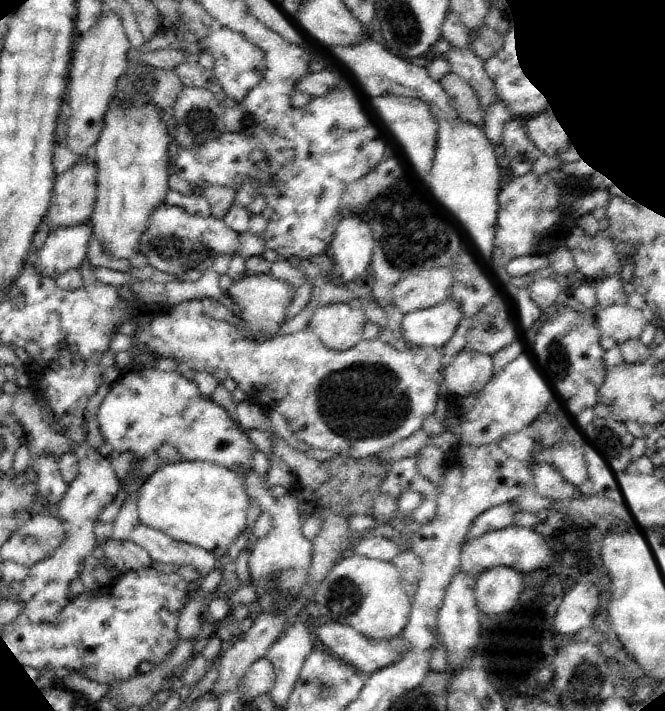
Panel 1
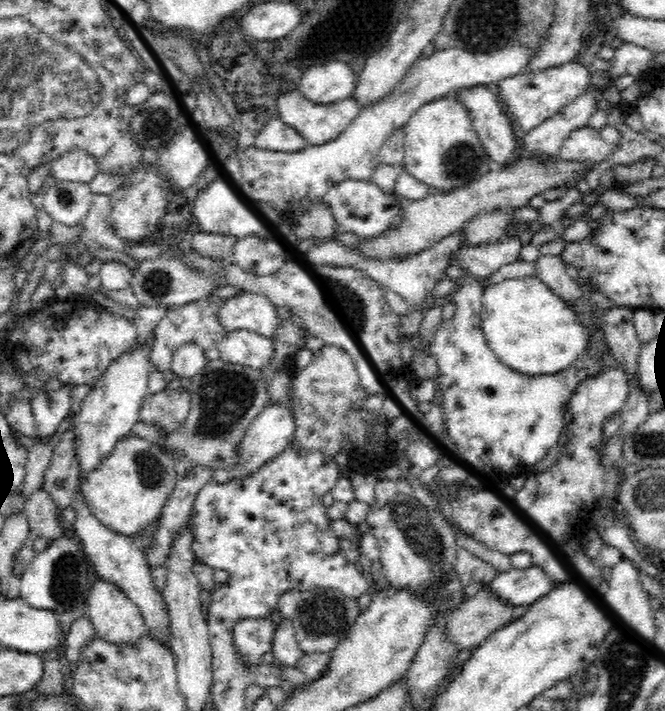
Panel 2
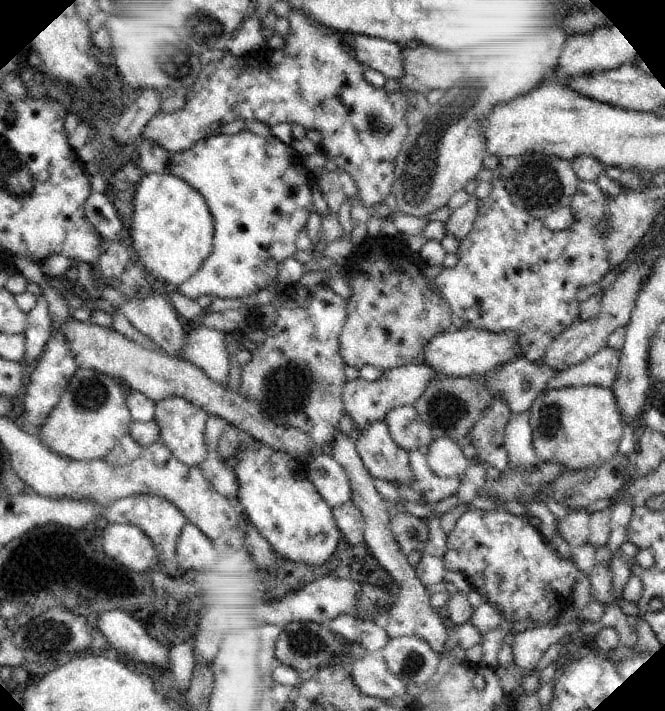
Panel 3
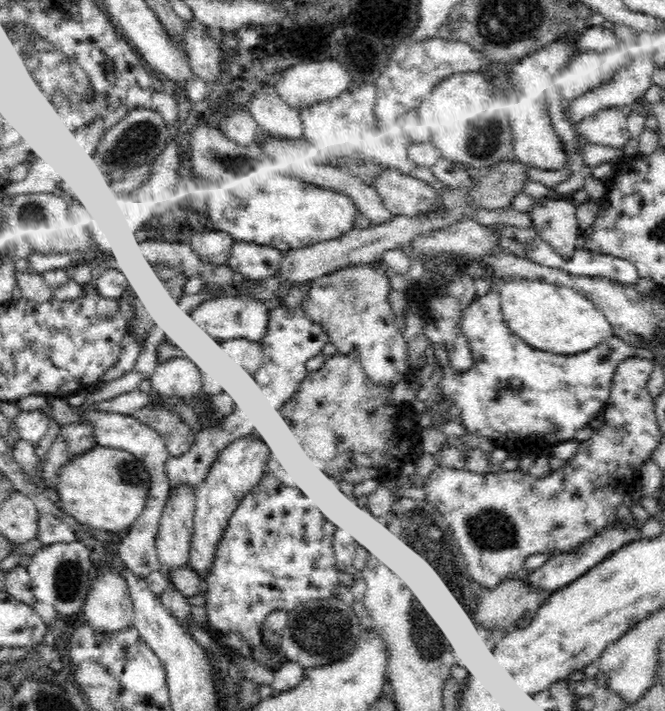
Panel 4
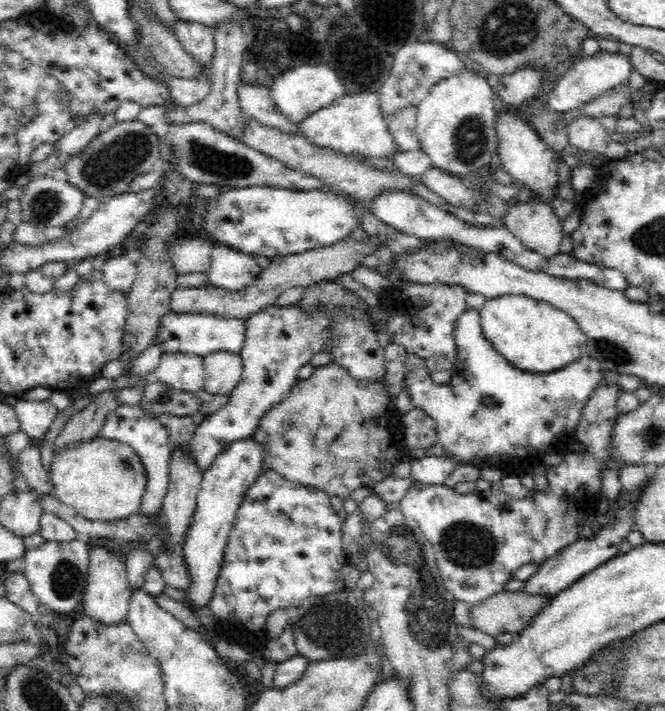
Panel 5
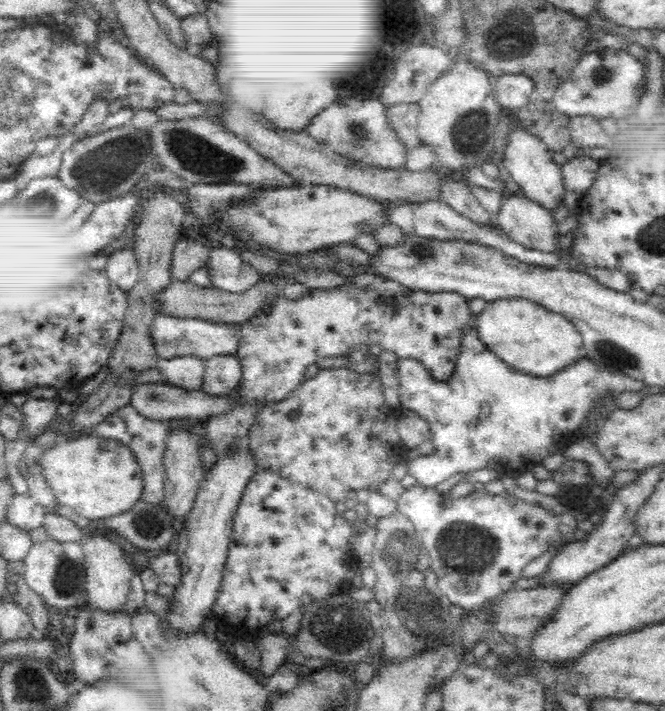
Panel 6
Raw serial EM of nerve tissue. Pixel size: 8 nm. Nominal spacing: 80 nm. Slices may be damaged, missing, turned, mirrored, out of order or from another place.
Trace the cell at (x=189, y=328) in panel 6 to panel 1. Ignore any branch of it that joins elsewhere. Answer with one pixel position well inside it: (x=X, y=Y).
(x=433, y=327)

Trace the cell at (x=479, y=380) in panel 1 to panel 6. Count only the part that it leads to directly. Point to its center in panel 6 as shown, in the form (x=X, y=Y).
(x=228, y=271)

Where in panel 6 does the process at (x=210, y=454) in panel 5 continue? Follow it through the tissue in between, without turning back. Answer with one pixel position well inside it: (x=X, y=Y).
(x=278, y=345)

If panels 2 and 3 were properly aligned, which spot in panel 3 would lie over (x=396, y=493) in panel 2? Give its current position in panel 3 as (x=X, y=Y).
(x=402, y=217)

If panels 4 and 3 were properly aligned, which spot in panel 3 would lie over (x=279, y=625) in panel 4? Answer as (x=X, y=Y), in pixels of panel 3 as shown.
(x=558, y=214)

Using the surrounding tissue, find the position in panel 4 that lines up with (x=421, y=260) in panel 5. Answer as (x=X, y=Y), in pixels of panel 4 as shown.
(x=435, y=253)

